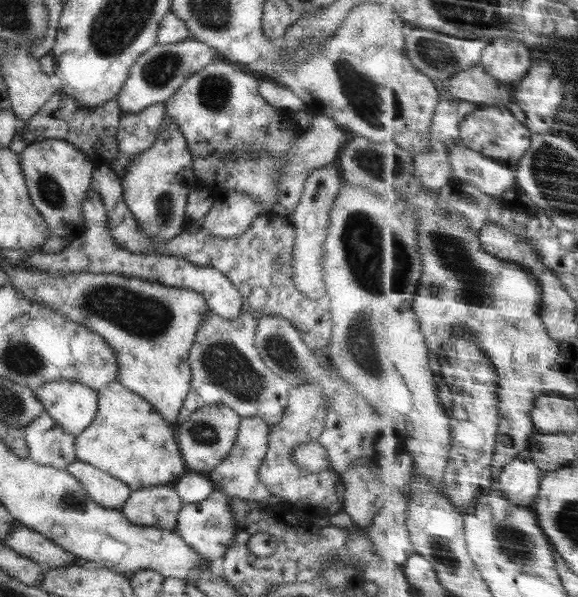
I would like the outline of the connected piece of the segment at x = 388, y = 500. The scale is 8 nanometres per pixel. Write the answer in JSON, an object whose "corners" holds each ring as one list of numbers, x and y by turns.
{"corners":[[408,447,400,451,399,455,388,455,380,460,380,475,384,477,385,487,383,500,379,501,378,516,374,517,372,525,366,530,366,537,372,542,372,548,382,560,398,562,405,565,415,554,414,542,408,525,410,498,412,498,412,478,414,478,414,458]]}

